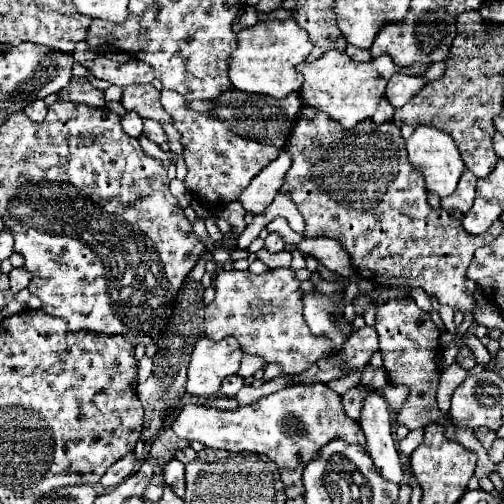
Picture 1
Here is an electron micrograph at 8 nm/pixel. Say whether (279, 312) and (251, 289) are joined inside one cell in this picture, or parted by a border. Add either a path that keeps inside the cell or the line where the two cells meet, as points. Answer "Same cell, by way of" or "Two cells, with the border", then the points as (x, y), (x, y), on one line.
Same cell, by way of (279, 299)

